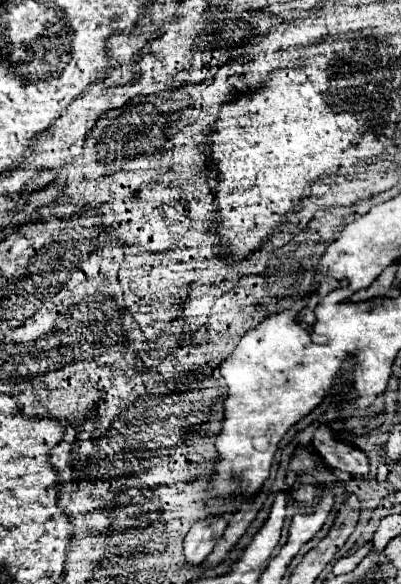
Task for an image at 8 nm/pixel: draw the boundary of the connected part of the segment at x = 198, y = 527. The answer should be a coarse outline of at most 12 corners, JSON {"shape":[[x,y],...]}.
{"shape":[[225,518],[195,522],[185,536],[185,558],[199,566],[227,528]]}

